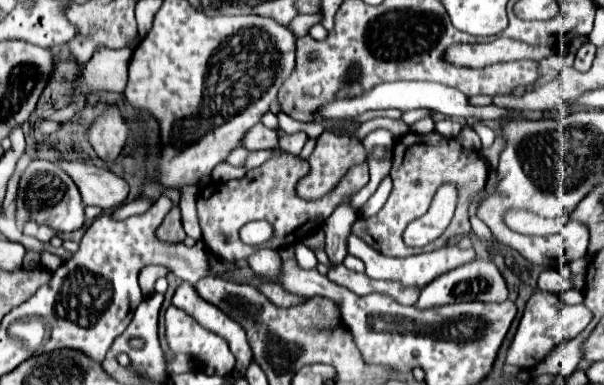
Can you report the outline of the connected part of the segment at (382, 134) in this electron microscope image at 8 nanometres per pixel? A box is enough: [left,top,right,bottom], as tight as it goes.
[362,130,394,154]

